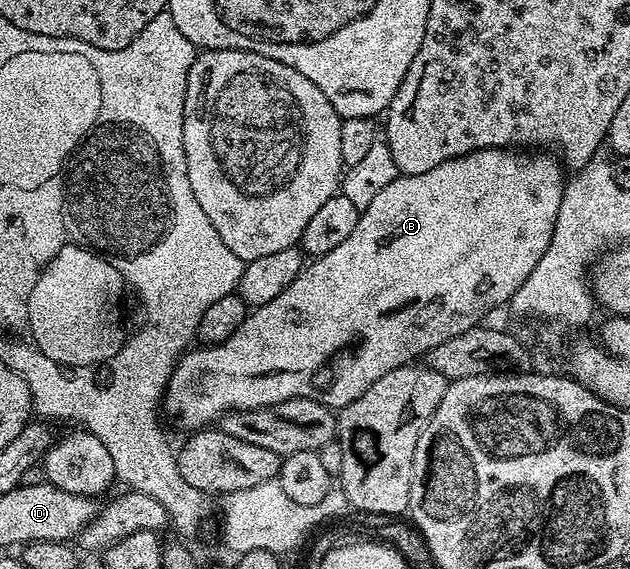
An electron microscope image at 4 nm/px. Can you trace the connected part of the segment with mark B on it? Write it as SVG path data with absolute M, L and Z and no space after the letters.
M479 148L449 162L441 162L441 166L425 170L425 174L401 174L396 180L389 182L389 186L379 191L377 198L373 198L373 202L369 202L369 206L360 211L357 226L353 226L353 234L349 234L345 242L333 246L329 254L314 257L297 274L297 278L293 278L293 282L289 282L289 286L285 286L285 290L281 290L281 294L273 298L273 302L251 308L241 326L237 326L237 330L233 330L233 334L229 334L225 342L195 346L180 356L161 396L162 411L167 411L168 418L176 420L186 430L203 430L214 425L224 413L274 408L289 399L311 399L327 408L338 410L361 398L361 394L365 394L365 390L369 390L369 386L373 386L377 378L418 361L418 356L419 359L426 357L433 346L441 346L441 342L457 338L457 334L465 334L465 330L480 327L486 321L483 319L494 308L499 308L502 304L504 307L510 302L513 294L517 294L521 282L525 282L525 278L533 274L533 266L537 266L537 262L541 262L541 254L549 250L549 238L553 238L557 210L561 210L565 175L563 176L564 169L560 161L554 155L530 156L527 152L530 151Z

